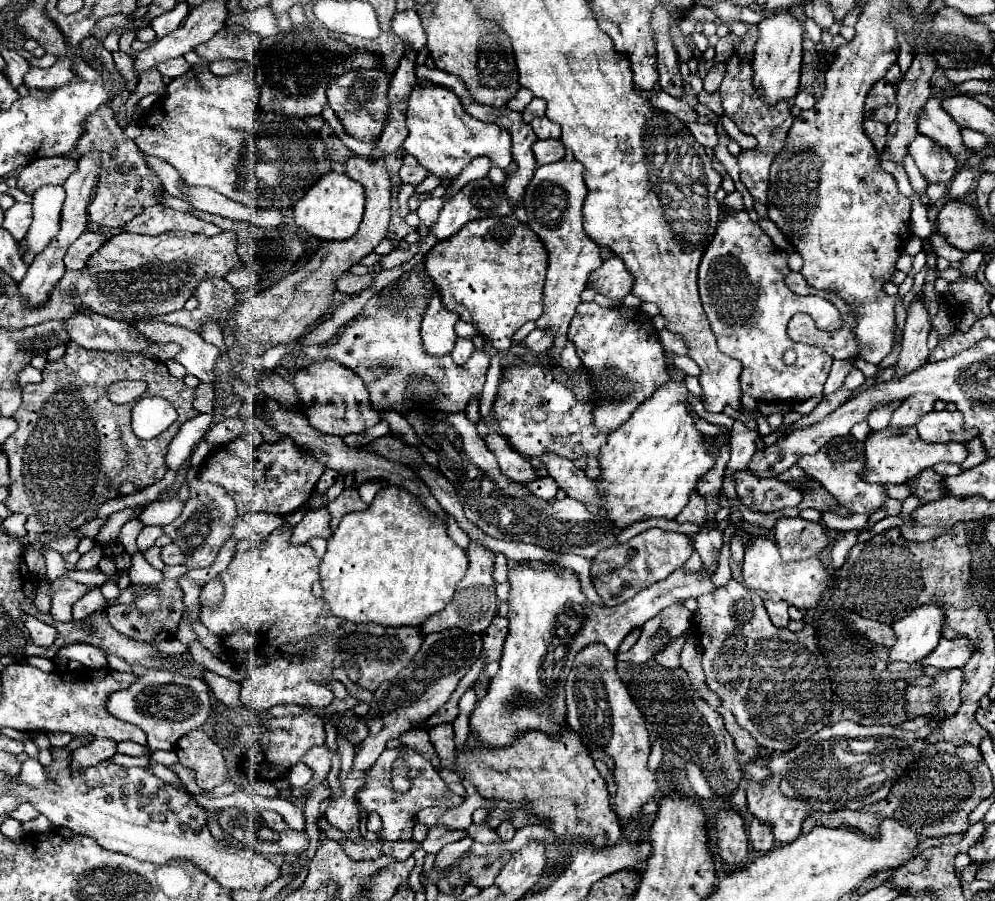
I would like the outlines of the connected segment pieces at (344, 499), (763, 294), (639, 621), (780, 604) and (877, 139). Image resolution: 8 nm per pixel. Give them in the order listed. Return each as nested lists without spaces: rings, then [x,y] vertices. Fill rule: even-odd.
[[[345,489],[335,501],[331,501],[327,505],[327,509],[331,513],[331,523],[329,523],[331,529],[335,529],[339,525],[339,521],[341,521],[343,515],[353,513],[353,511],[363,511],[365,507],[367,505],[361,501],[361,497],[359,497],[359,493],[355,489]]]
[[[723,211],[717,231],[715,231],[713,239],[709,241],[709,245],[701,257],[701,265],[699,265],[699,295],[701,295],[703,309],[709,317],[711,329],[717,337],[719,351],[729,357],[735,357],[743,363],[743,371],[739,377],[741,391],[751,395],[753,399],[805,401],[805,399],[821,395],[833,359],[817,347],[793,343],[787,337],[787,323],[795,313],[801,311],[801,313],[809,313],[819,329],[837,331],[843,325],[841,313],[837,311],[837,307],[831,301],[827,301],[823,297],[801,297],[801,295],[795,295],[789,291],[789,287],[785,285],[785,277],[791,273],[791,269],[787,265],[787,257],[789,257],[787,251],[783,251],[783,249],[777,251],[771,237],[767,233],[763,233],[763,229],[757,223],[751,221],[747,211],[737,211],[737,213]],[[787,349],[797,351],[799,359],[793,365],[785,365],[781,359]]]
[[[521,561],[521,565],[515,571],[509,571],[509,581],[511,581],[511,599],[509,599],[509,635],[503,645],[503,657],[499,661],[501,669],[499,673],[491,679],[487,695],[475,703],[475,709],[469,715],[469,727],[471,727],[471,737],[481,743],[481,747],[487,749],[497,749],[505,745],[513,745],[521,733],[527,731],[543,731],[549,737],[559,737],[561,729],[567,725],[565,721],[565,681],[569,675],[569,669],[573,665],[575,655],[585,649],[585,645],[591,643],[603,643],[611,653],[617,653],[621,641],[627,637],[627,633],[635,627],[641,627],[645,621],[653,619],[659,615],[665,607],[673,605],[675,601],[685,601],[689,597],[699,597],[715,587],[711,585],[711,575],[707,567],[701,567],[695,573],[685,573],[683,569],[673,571],[667,579],[643,589],[637,593],[631,601],[615,607],[595,607],[593,603],[587,601],[587,597],[579,589],[579,579],[571,569],[561,569],[561,571],[535,571],[529,567],[529,561]]]
[[[771,599],[765,601],[765,609],[775,627],[787,627],[787,623],[789,623],[787,607],[789,607],[789,603],[785,603],[785,601],[771,601]]]
[[[865,119],[865,121],[863,121],[863,129],[865,129],[865,135],[873,141],[875,149],[877,149],[877,151],[883,151],[883,149],[885,149],[887,125],[881,125],[881,123],[877,123],[877,121],[869,121],[869,119]]]

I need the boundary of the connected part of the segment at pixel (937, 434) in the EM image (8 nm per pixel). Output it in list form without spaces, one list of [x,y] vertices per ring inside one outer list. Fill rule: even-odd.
[[[929,411],[921,421],[917,421],[919,437],[927,443],[949,443],[949,441],[969,441],[977,437],[975,429],[963,429],[963,417],[959,411]]]

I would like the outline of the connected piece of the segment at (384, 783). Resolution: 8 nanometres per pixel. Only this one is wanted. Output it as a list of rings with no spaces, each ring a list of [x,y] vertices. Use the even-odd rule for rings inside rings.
[[[399,747],[399,749],[385,749],[381,757],[373,763],[365,777],[365,785],[357,791],[357,801],[367,811],[375,811],[383,819],[383,839],[387,841],[409,841],[411,829],[413,829],[413,817],[425,807],[459,807],[463,803],[463,797],[455,795],[445,787],[445,781],[439,777],[437,769],[431,765],[429,759],[425,759],[421,753],[417,753],[411,747]],[[397,757],[403,757],[409,763],[409,777],[411,777],[411,789],[407,793],[395,793],[391,787],[391,765]]]

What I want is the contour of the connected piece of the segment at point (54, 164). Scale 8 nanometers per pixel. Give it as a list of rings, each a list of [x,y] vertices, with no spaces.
[[[47,157],[41,161],[33,161],[19,171],[17,187],[33,195],[41,185],[47,185],[47,183],[63,185],[65,179],[75,169],[77,169],[77,161],[73,157]]]

